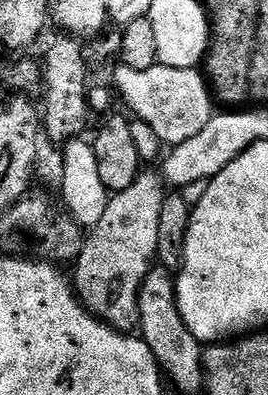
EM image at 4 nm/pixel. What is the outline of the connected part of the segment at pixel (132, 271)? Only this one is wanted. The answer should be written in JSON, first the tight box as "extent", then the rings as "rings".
{"extent":[73,172,165,335],"rings":[[[140,172],[139,177],[133,183],[133,187],[125,187],[125,191],[114,194],[108,200],[105,207],[105,215],[101,215],[101,223],[97,223],[89,231],[89,236],[84,240],[81,255],[73,263],[75,269],[75,277],[73,273],[73,288],[76,297],[83,302],[84,309],[91,310],[100,321],[111,326],[112,329],[128,335],[134,334],[139,328],[139,292],[141,291],[141,283],[145,279],[145,275],[153,268],[153,262],[158,258],[157,251],[157,227],[161,224],[161,207],[163,206],[163,198],[165,196],[165,182],[158,172],[147,173]]]}

